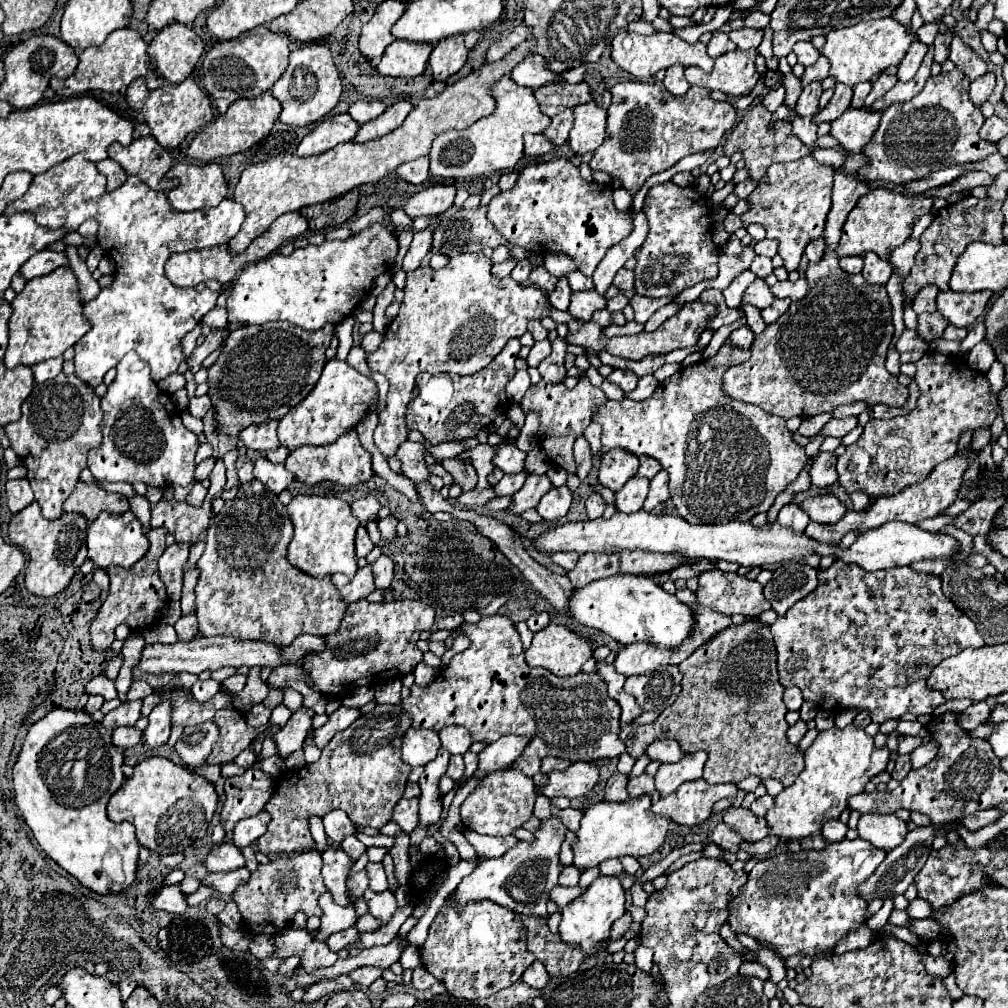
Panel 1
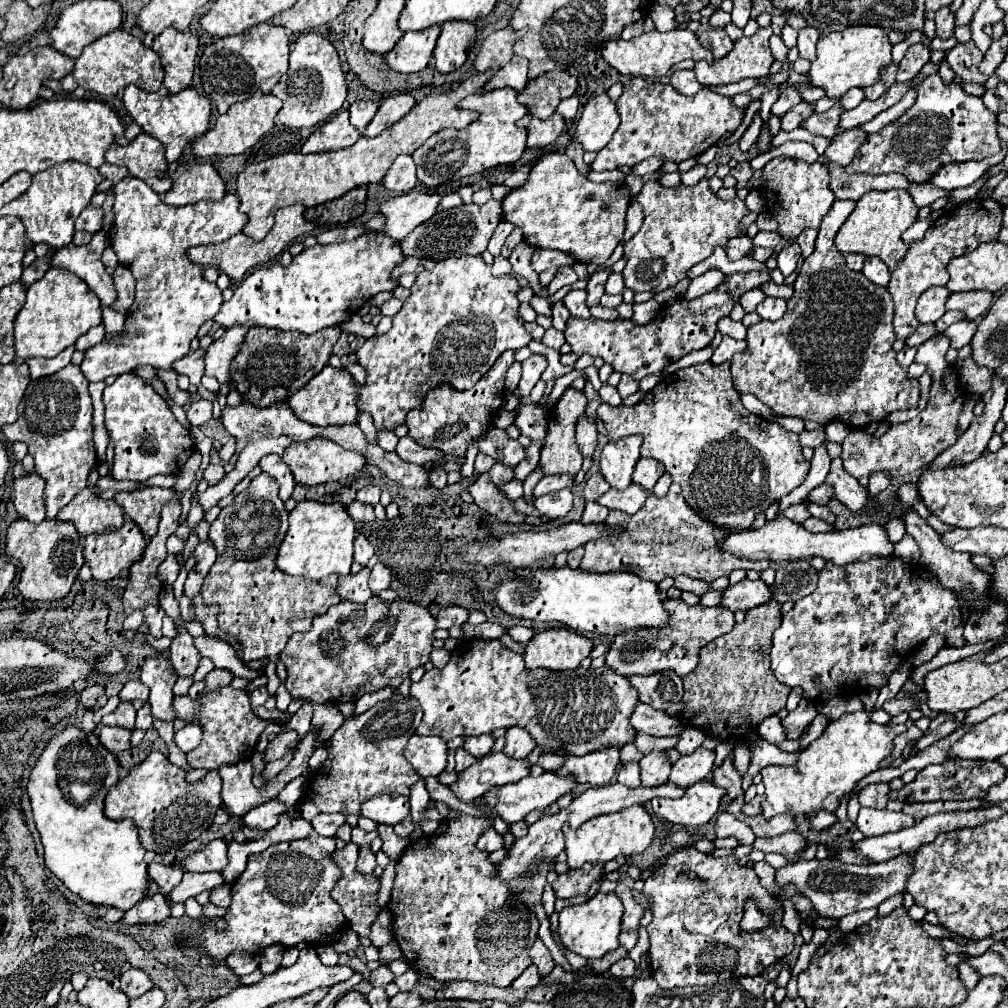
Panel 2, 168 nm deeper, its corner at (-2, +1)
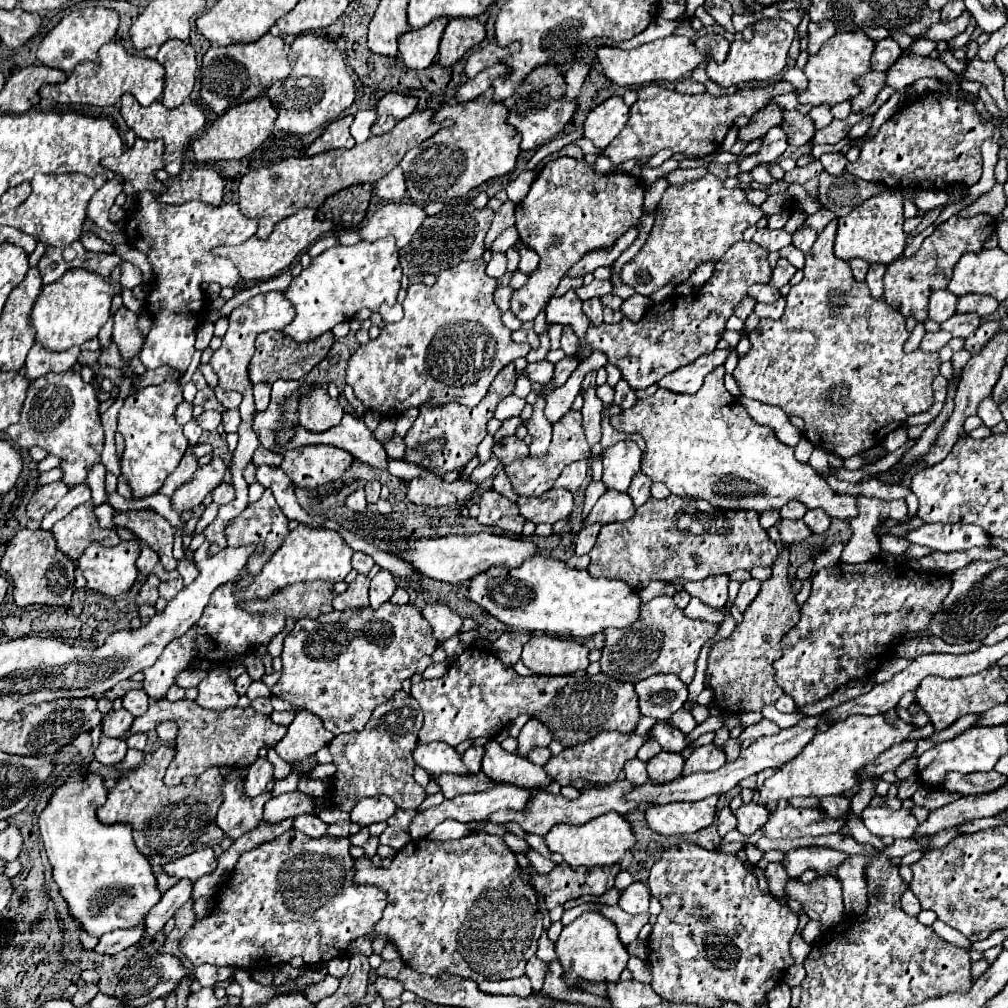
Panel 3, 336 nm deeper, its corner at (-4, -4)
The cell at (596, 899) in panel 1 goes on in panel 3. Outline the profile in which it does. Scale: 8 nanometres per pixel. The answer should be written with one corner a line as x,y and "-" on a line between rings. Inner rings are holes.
584,913
578,919
574,919
570,925
562,929
560,939
554,945
558,961
564,969
564,981
570,989
580,989
578,981
590,981
590,983
618,983
620,973
626,969
626,963
630,959
626,947
618,939
618,929
614,923
610,923
600,913

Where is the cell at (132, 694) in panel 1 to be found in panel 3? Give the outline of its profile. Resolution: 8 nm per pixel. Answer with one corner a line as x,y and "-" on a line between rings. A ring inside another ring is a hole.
128,691
122,697
122,703
124,703
124,709
128,709
134,717
138,717
148,709
148,695
144,691

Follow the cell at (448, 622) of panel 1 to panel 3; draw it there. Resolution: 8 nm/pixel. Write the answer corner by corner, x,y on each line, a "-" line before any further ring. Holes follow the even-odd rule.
442,603
426,605
422,609
422,615
432,625
434,637
438,641
444,641
444,639
450,639
452,635
456,635
462,625
462,617
456,615
448,605
442,605

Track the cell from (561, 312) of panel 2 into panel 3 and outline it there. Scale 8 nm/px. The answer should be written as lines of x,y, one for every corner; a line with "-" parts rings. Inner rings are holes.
564,327
564,337
562,337
562,345
560,349
568,355
568,357
574,357
576,351
578,351
578,337
572,333
572,329

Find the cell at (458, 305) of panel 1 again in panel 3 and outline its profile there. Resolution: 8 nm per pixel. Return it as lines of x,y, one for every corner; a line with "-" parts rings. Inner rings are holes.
482,259
464,261
454,269
446,269
438,275
434,287
424,283
410,285
408,295
402,303
404,317
398,323
390,323
382,329
378,339
368,341
356,349
346,367
346,383
354,389
354,395
364,403
368,411
378,411
386,417
394,417
410,407
432,403
462,403
474,407
488,393
494,377
518,357
526,357
530,351
528,343
514,343
510,329
500,321
500,309
494,303
496,279
486,275
486,263

